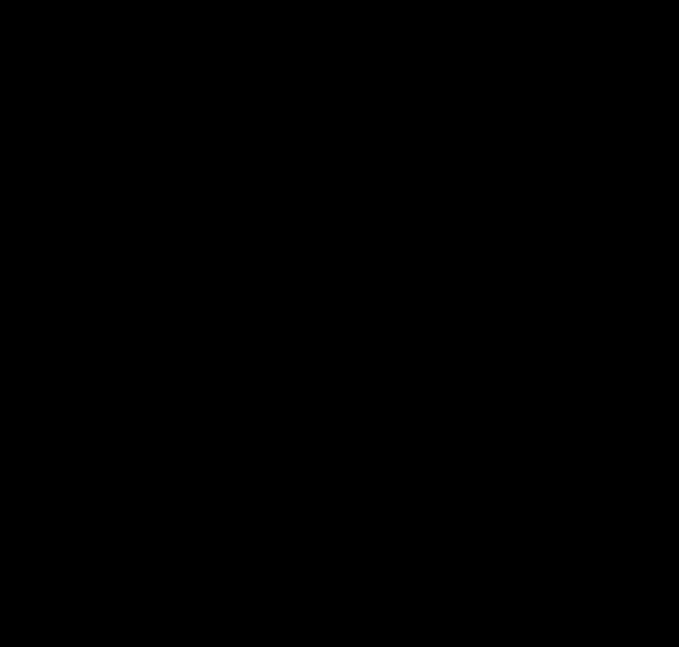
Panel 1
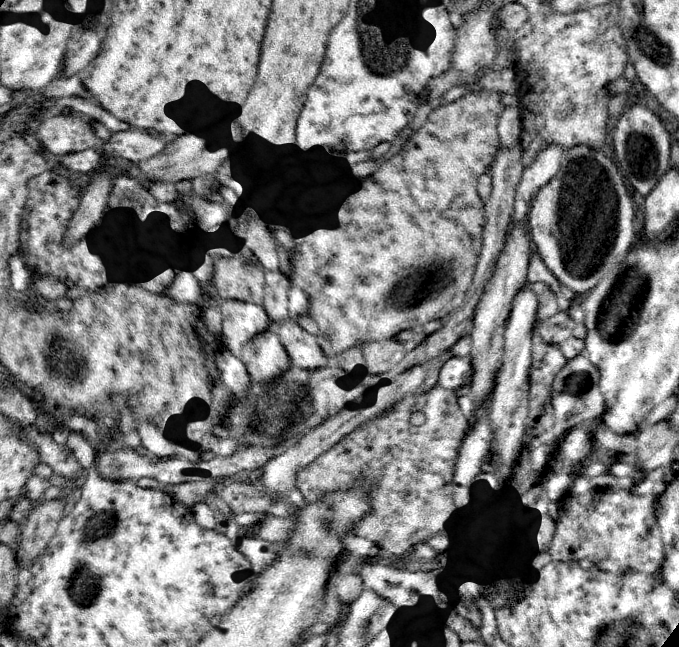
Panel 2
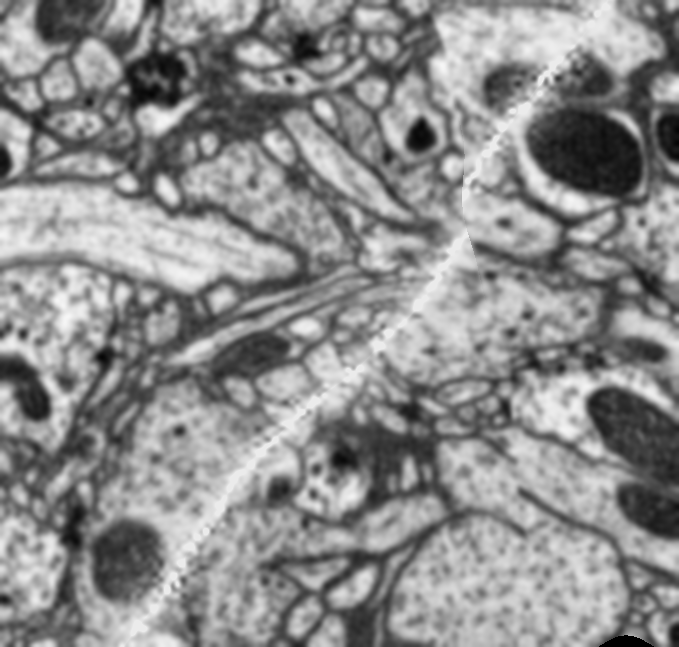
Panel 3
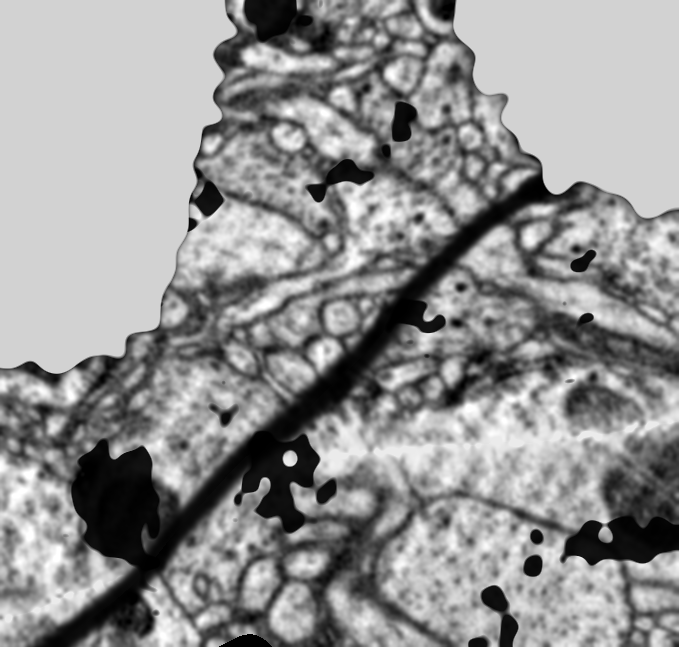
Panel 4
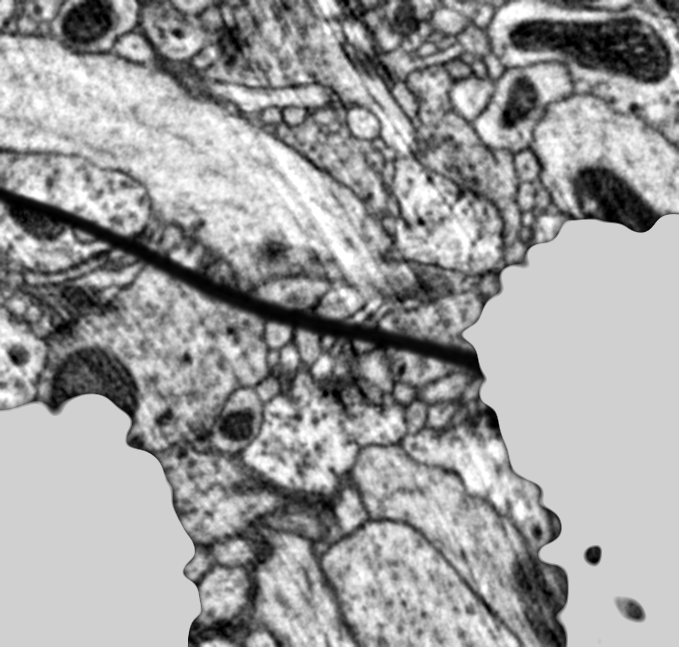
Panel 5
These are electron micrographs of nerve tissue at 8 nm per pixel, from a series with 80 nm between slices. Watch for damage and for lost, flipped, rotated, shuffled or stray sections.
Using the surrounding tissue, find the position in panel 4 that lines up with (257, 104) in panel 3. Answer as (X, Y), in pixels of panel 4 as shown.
(270, 105)

